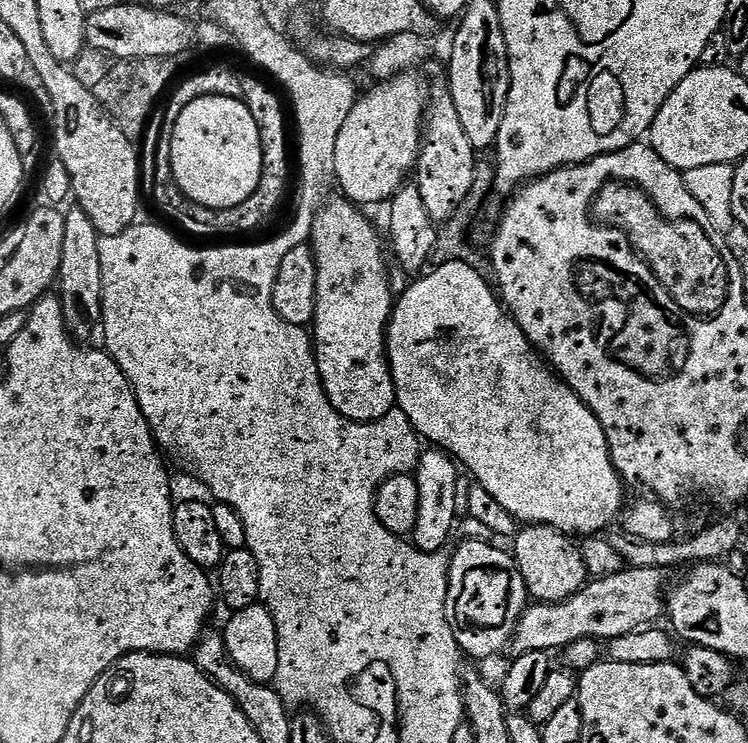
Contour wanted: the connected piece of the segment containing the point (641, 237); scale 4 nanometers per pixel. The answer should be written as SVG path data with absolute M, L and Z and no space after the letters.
M612 181L599 191L592 201L591 215L593 219L605 227L617 228L639 255L647 262L663 288L667 290L681 312L690 313L692 316L711 318L720 312L722 306L728 301L729 272L722 261L721 254L715 249L706 232L697 223L689 220L668 220L654 206L651 197L646 195L641 188L633 184L622 184Z

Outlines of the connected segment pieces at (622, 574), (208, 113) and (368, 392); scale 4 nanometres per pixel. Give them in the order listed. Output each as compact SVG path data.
M633 568L612 573L600 579L589 579L584 587L568 600L557 604L529 603L520 615L516 632L512 636L511 651L516 656L544 651L549 654L568 648L576 640L607 642L638 632L657 623L666 612L665 569Z
M203 96L190 102L190 106L178 114L178 122L174 122L169 140L172 141L167 141L166 147L168 157L172 159L173 178L194 202L210 208L233 208L242 206L242 202L258 190L258 182L262 178L262 142L258 122L254 122L254 114L250 114L243 99Z
M339 198L340 200L329 199L321 208L314 218L313 230L310 237L310 247L314 258L316 259L316 309L314 310L314 318L310 325L310 335L314 341L314 351L316 354L316 365L318 366L318 374L320 375L320 384L324 388L324 392L330 398L330 402L334 406L334 410L338 410L338 414L342 414L346 418L350 418L359 424L368 424L372 420L381 420L385 414L391 412L397 407L396 391L394 390L394 382L392 381L392 370L388 362L388 353L386 351L386 337L388 334L388 320L392 316L392 305L394 303L394 291L388 285L388 268L384 265L384 252L386 256L386 248L380 245L380 236L376 233L376 228L363 216L361 209L353 204L347 198Z

